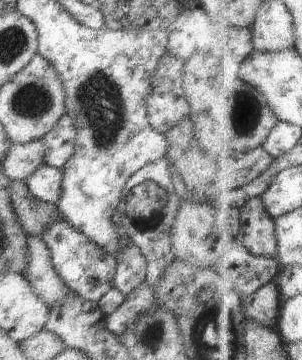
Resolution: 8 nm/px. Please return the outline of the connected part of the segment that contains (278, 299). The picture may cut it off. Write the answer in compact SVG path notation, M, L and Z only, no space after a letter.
M277 281L268 283L259 292L254 293L252 296L244 297L243 300L247 315L269 327L276 327L283 302Z

